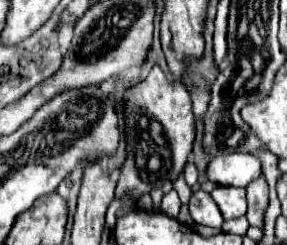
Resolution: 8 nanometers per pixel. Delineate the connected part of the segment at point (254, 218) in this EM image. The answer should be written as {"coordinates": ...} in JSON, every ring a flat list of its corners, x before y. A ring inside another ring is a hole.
{"coordinates":[[265,174,255,178,245,190,247,190,247,204,249,204,249,210,247,210,245,216,247,216,251,226,261,228,261,218,263,218,263,212,265,212,265,208,269,204]]}

